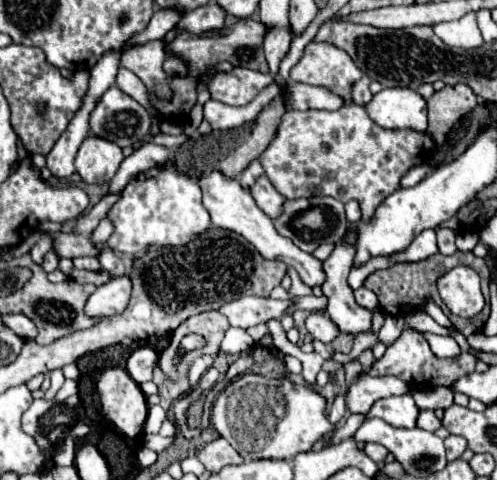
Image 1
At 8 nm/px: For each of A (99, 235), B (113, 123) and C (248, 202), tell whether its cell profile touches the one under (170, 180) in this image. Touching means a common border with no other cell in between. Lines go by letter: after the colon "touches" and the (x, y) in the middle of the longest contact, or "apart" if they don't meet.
A: touches (113, 228)
B: apart
C: touches (202, 201)

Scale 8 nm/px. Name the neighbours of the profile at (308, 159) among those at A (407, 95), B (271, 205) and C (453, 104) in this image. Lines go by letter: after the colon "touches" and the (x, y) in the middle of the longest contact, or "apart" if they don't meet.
A: touches (388, 127)
B: touches (275, 187)
C: touches (431, 137)

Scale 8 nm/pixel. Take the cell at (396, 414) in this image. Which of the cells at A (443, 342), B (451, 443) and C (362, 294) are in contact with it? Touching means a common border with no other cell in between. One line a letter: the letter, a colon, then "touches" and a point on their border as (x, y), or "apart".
A: apart
B: apart
C: apart

